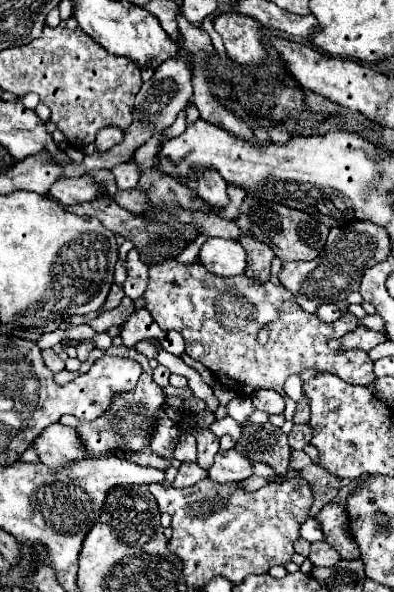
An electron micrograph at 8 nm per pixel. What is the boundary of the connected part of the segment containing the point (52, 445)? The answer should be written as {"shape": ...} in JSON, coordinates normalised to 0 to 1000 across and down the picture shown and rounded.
{"shape":[[[150,713],[119,720],[119,726],[79,747],[79,757],[89,757],[99,777],[129,791],[211,774],[211,750],[201,747],[190,726]]]}

